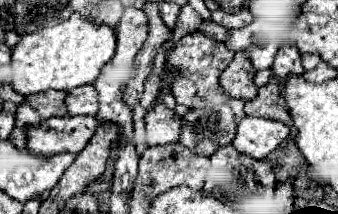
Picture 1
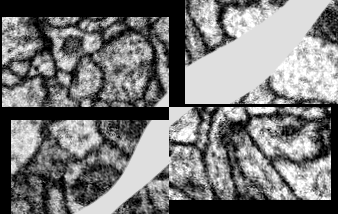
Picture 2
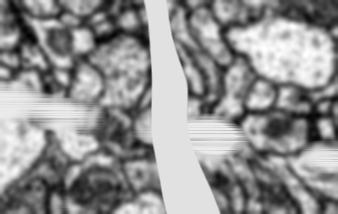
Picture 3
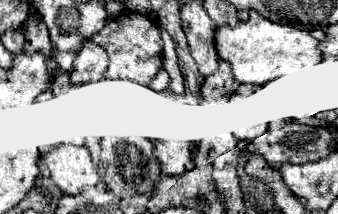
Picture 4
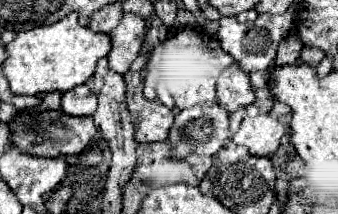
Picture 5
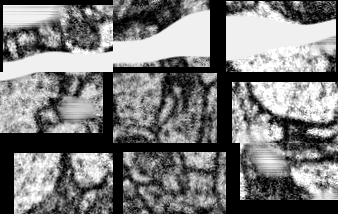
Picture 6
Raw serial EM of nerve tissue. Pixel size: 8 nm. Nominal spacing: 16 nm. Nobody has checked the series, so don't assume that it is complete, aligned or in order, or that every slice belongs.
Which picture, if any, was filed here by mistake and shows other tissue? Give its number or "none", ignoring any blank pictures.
none

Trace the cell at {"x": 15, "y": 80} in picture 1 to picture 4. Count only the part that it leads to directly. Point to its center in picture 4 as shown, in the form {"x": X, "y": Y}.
{"x": 267, "y": 52}

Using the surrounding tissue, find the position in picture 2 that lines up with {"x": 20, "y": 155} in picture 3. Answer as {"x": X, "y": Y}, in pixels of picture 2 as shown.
{"x": 16, "y": 151}

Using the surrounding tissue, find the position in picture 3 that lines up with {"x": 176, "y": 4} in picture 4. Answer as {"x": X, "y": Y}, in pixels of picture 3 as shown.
{"x": 184, "y": 14}

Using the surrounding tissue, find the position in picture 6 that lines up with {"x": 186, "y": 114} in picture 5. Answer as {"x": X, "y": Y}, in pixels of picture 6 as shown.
{"x": 143, "y": 132}

